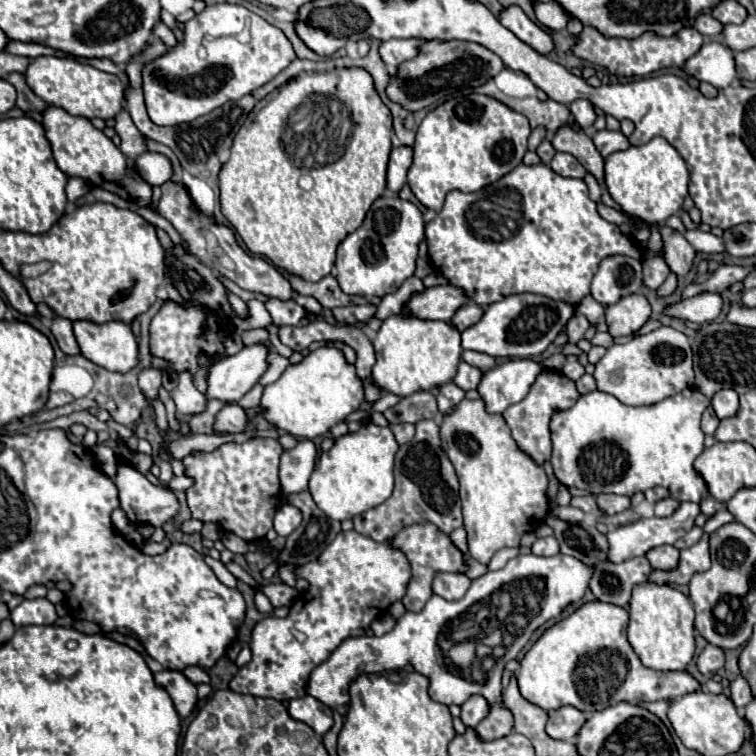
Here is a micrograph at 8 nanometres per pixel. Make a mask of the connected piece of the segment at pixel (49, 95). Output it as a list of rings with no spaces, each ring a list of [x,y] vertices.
[[[39,56],[33,58],[25,70],[27,86],[43,98],[49,106],[59,106],[73,116],[85,118],[115,118],[123,110],[125,88],[115,74],[101,72],[89,64],[81,64],[73,58],[57,58],[57,56]]]

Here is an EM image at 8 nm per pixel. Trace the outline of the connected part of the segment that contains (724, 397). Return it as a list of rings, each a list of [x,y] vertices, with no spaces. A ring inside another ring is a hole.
[[[721,390],[711,400],[719,418],[729,418],[739,410],[739,396],[735,390]]]

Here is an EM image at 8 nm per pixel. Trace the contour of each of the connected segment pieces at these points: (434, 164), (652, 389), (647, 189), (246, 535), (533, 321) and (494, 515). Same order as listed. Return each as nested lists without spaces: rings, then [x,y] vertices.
[[[469,94],[461,98],[451,98],[443,102],[441,106],[437,106],[435,110],[431,110],[417,128],[415,144],[413,144],[413,164],[407,172],[409,188],[425,208],[439,212],[449,190],[477,192],[497,182],[501,176],[509,174],[513,168],[517,168],[523,160],[523,154],[527,152],[529,134],[531,134],[529,120],[523,114],[509,110],[505,104],[501,104],[499,100],[491,96]]]
[[[669,326],[632,337],[625,344],[613,344],[595,364],[597,390],[613,394],[627,406],[649,406],[693,386],[693,352],[689,338]]]
[[[653,138],[643,146],[629,146],[627,150],[613,152],[605,158],[605,184],[611,198],[629,214],[645,222],[665,222],[669,216],[679,214],[687,196],[689,170],[679,152],[665,140]]]
[[[253,438],[249,442],[237,444],[227,442],[221,444],[213,452],[191,452],[181,462],[185,466],[185,476],[191,476],[195,482],[191,488],[185,490],[187,506],[191,510],[191,518],[201,522],[213,522],[223,532],[231,532],[245,542],[257,542],[265,538],[265,534],[273,528],[273,514],[281,500],[281,484],[279,484],[279,456],[283,454],[281,444],[273,438]]]
[[[515,294],[487,308],[481,320],[461,332],[461,348],[489,354],[493,358],[529,358],[541,354],[573,316],[575,308],[537,294]]]
[[[463,400],[453,414],[441,420],[441,444],[457,470],[461,484],[463,518],[469,554],[487,564],[491,556],[505,548],[519,548],[525,532],[537,530],[549,514],[549,478],[513,440],[501,414],[489,414],[483,400]]]

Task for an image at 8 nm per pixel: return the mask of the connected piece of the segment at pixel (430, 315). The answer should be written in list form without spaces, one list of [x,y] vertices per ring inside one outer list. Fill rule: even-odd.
[[[433,286],[423,292],[415,292],[403,308],[405,316],[415,316],[421,320],[445,320],[467,302],[467,296],[455,286]]]

